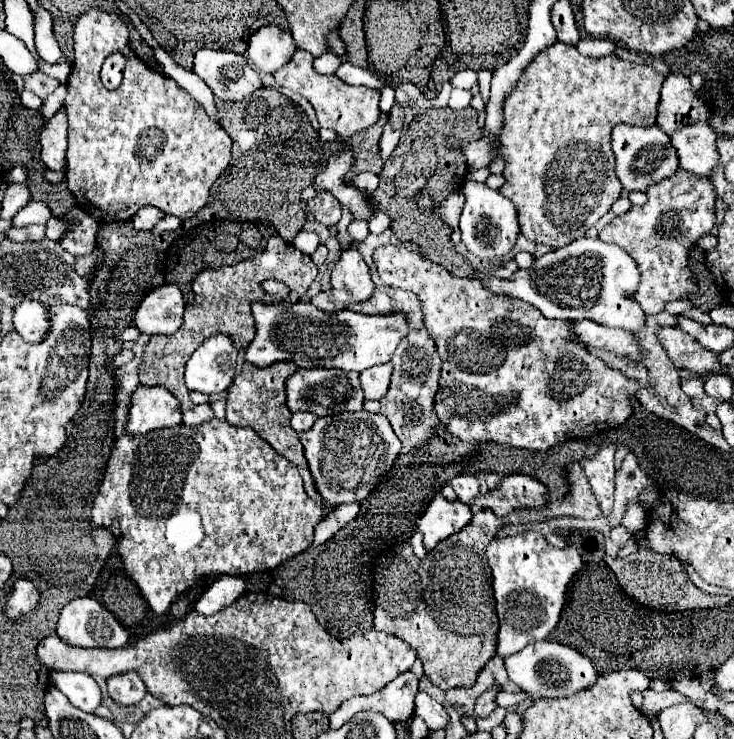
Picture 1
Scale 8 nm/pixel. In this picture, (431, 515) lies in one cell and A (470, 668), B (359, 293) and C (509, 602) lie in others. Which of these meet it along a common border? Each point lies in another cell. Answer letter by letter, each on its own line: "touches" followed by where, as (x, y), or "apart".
A: touches (451, 535)
B: apart
C: apart

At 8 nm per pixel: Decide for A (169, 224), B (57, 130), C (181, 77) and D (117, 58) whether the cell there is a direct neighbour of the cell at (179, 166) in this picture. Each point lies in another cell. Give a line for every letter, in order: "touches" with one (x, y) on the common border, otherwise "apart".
A: touches (174, 215)
B: touches (67, 137)
C: touches (192, 98)
D: touches (123, 71)

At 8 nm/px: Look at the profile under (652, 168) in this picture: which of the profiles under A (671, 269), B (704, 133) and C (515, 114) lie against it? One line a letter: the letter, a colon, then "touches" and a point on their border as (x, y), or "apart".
A: touches (660, 179)
B: touches (675, 151)
C: touches (612, 149)

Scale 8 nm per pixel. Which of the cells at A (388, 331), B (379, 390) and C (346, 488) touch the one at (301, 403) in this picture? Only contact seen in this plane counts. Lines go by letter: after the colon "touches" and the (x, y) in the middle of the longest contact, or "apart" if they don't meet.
A: touches (330, 367)
B: touches (361, 388)
C: touches (340, 412)

